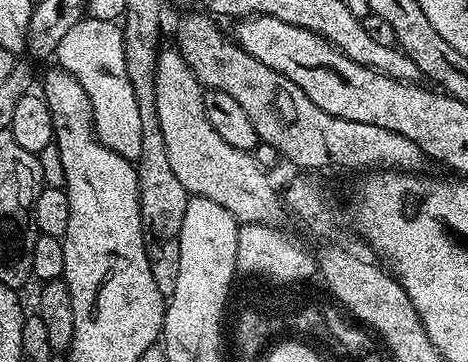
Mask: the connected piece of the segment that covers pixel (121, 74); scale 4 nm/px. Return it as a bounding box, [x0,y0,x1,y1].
[54,22,142,162]

